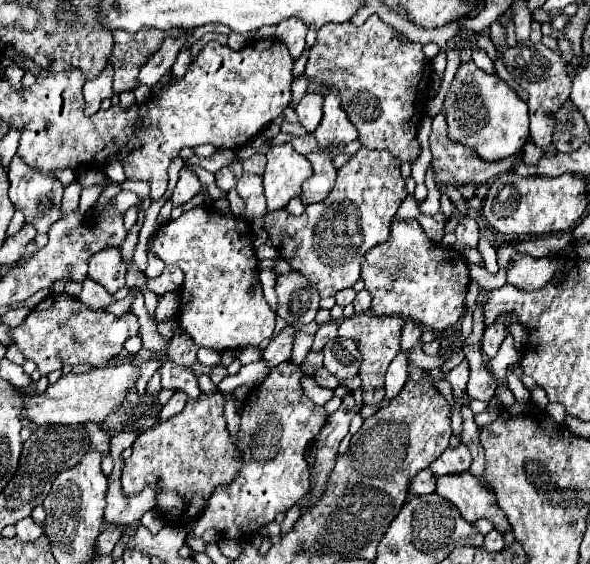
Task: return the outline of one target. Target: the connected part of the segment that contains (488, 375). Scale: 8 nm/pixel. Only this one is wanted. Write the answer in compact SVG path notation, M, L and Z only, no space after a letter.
M480 297L476 299L476 309L474 309L474 329L470 333L470 337L464 341L468 343L464 353L466 353L466 359L468 359L468 365L470 365L470 379L468 379L468 387L466 387L466 393L470 399L480 399L480 401L490 401L494 397L494 391L498 387L498 381L494 379L492 371L486 367L484 363L484 357L480 353L480 339L482 339L482 333L486 329L486 323L484 323L484 307L480 307Z

